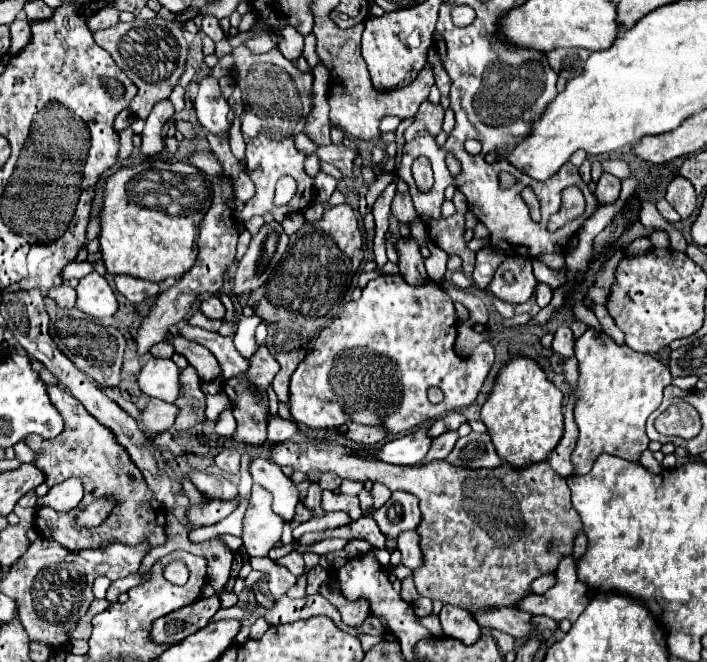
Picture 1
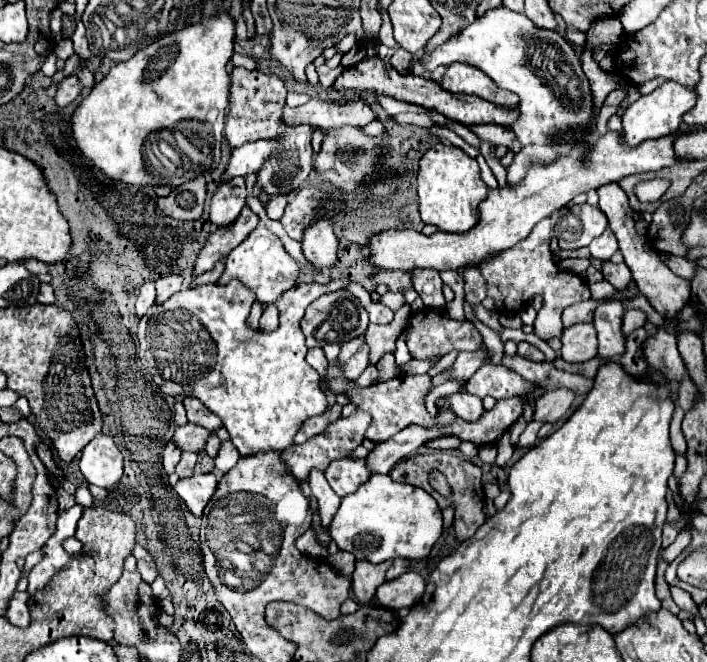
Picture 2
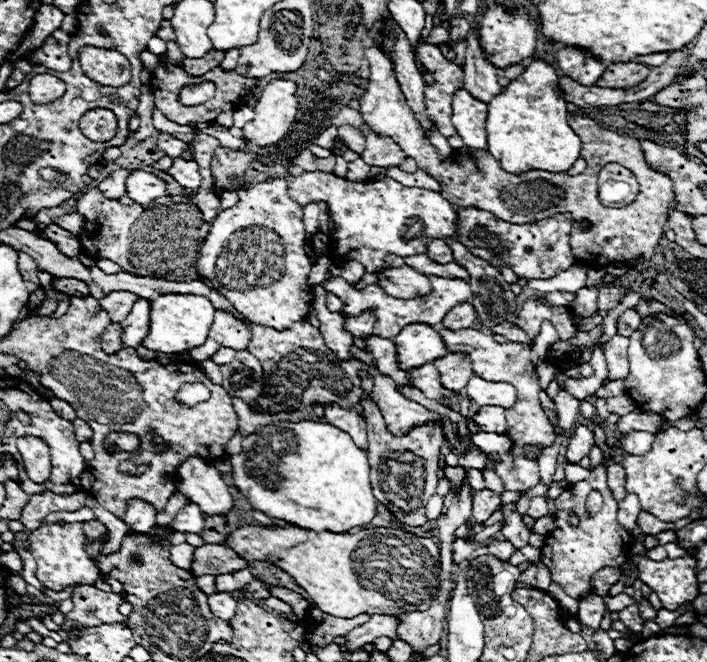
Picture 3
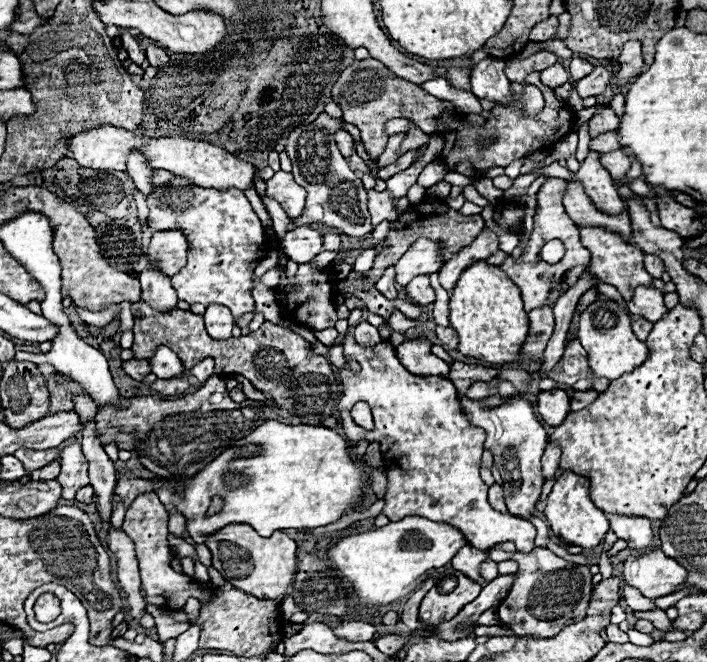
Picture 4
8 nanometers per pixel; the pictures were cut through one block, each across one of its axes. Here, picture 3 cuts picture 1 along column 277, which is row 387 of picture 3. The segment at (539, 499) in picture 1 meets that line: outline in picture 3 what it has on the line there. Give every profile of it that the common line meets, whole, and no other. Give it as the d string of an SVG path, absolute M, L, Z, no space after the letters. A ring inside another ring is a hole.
M448 352L446 356L436 358L432 364L440 372L442 386L452 392L462 392L468 380L474 376L470 356L464 352Z

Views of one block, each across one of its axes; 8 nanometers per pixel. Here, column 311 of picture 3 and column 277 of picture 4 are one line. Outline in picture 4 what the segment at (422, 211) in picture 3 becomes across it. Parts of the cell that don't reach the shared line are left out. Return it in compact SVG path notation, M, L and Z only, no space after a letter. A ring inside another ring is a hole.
M280 170L270 180L266 180L266 194L274 198L290 218L298 218L298 214L304 210L306 190L296 184L290 172Z

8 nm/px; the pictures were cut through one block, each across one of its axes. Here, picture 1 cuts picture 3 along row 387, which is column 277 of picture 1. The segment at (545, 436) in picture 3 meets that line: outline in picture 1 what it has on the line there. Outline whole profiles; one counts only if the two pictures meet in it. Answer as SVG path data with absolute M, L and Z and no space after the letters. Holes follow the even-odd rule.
M252 486L252 498L244 516L244 548L250 556L268 556L280 540L284 520L272 510L270 492L262 486Z

